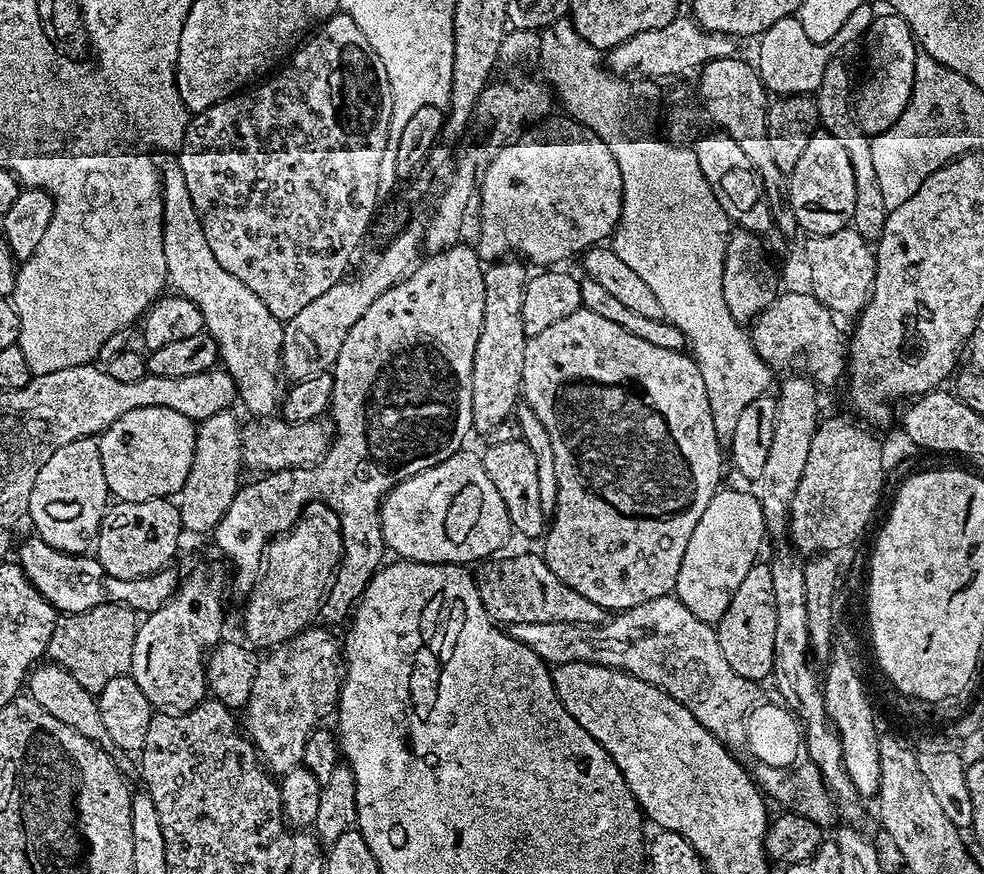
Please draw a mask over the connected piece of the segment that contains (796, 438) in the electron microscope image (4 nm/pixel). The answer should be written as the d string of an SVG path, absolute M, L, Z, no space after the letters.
M788 374L780 384L780 392L775 393L776 413L774 414L774 436L770 442L770 450L766 453L766 462L762 466L762 478L758 482L758 495L762 514L764 515L764 526L769 537L783 537L788 530L788 507L794 498L794 490L798 490L798 482L802 482L802 470L806 470L806 457L810 454L810 442L814 439L816 425L821 419L820 404L816 401L817 385L808 379L807 375Z

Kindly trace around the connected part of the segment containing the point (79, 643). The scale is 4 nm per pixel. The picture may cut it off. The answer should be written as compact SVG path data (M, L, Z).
M103 604L85 612L57 615L54 634L50 634L47 659L74 674L74 679L86 686L86 690L98 694L106 682L131 669L137 627L137 613L125 604Z

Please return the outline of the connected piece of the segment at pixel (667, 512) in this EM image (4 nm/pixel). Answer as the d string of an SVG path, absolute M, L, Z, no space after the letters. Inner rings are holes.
M584 307L574 314L561 318L542 330L542 334L528 337L526 350L522 358L522 400L538 414L542 426L546 426L546 434L550 434L550 443L554 445L554 470L558 474L558 498L556 510L551 513L550 523L543 537L542 555L545 562L570 586L570 590L578 590L582 598L590 598L590 602L598 602L606 610L613 613L626 608L642 606L642 602L650 602L659 596L669 595L675 589L678 570L682 566L682 554L686 554L686 545L690 543L690 534L694 534L694 526L698 526L698 518L710 506L710 498L721 487L720 471L726 468L726 456L720 453L722 437L714 426L714 418L710 410L710 402L706 394L706 382L702 382L700 367L695 359L683 351L666 350L662 346L654 346L630 334L618 326L618 322L609 322Z

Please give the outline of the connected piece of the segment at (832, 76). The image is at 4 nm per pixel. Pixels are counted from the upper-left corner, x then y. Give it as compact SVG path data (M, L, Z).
M833 58L824 68L824 75L819 87L815 90L814 99L818 106L819 125L823 131L838 138L846 148L854 172L854 212L852 227L865 240L874 242L884 232L885 218L888 209L882 201L881 187L878 185L877 171L874 169L871 139L857 126L852 103L852 88L850 90L850 74L840 58Z

